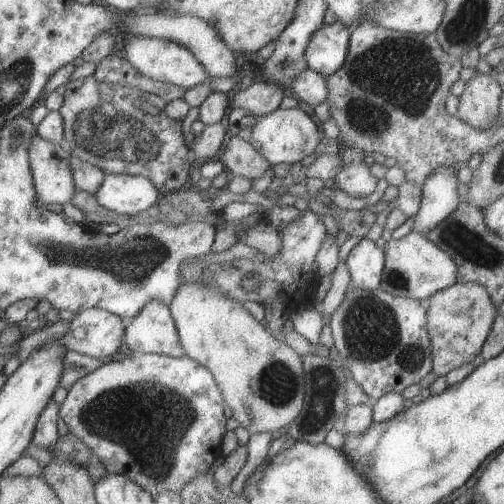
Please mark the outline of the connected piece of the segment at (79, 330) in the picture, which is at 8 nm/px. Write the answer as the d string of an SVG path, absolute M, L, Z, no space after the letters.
M89 307L74 315L72 320L68 322L67 332L58 342L65 349L65 352L77 351L105 362L116 357L122 344L124 325L125 320L120 316L100 308Z

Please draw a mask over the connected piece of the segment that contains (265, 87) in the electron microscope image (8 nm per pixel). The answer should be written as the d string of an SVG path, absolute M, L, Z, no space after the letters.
M253 80L248 88L241 89L233 96L229 105L230 108L242 108L257 118L277 109L285 94L283 88L276 83L267 82L267 80Z

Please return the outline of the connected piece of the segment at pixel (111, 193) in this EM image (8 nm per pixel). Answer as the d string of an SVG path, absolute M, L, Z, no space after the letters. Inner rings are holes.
M109 173L103 177L94 197L97 204L120 215L134 215L153 206L158 190L141 175Z

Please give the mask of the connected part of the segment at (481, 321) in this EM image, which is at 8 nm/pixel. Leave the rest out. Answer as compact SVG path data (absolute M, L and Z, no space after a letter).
M455 282L431 293L428 300L426 329L432 346L432 371L437 376L445 376L451 369L471 363L474 356L480 353L497 307L491 302L488 292L474 282Z

